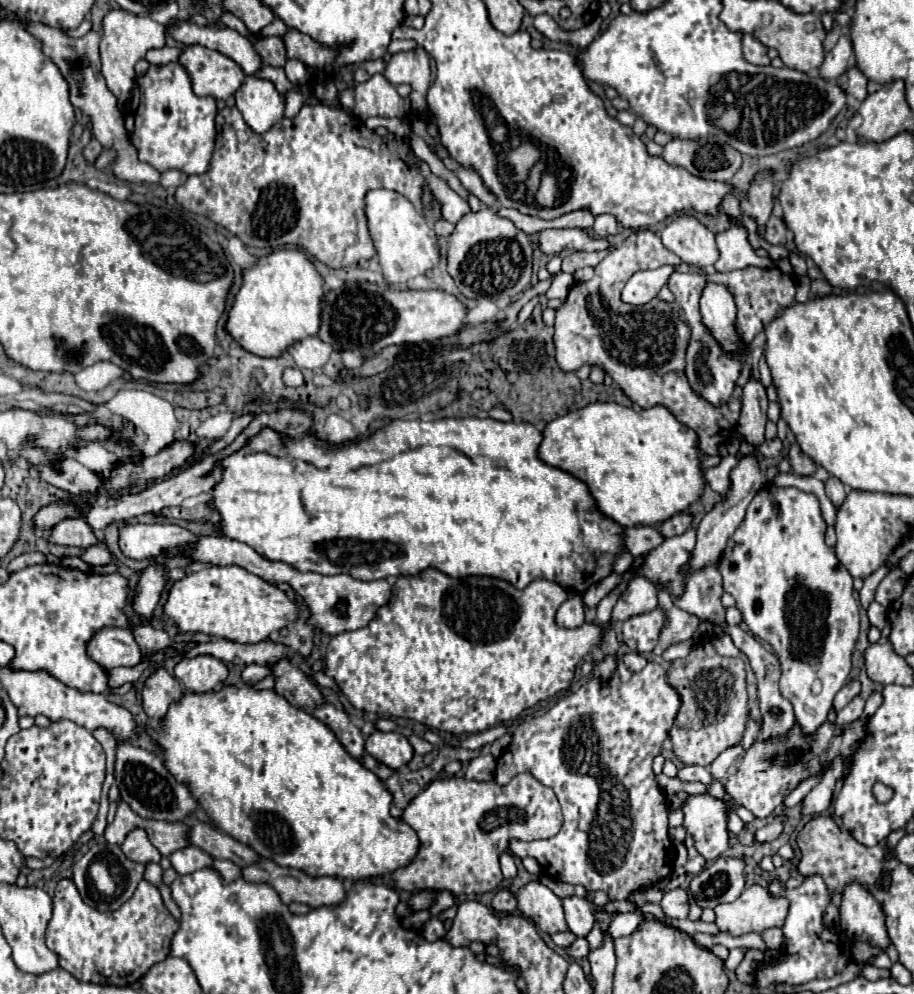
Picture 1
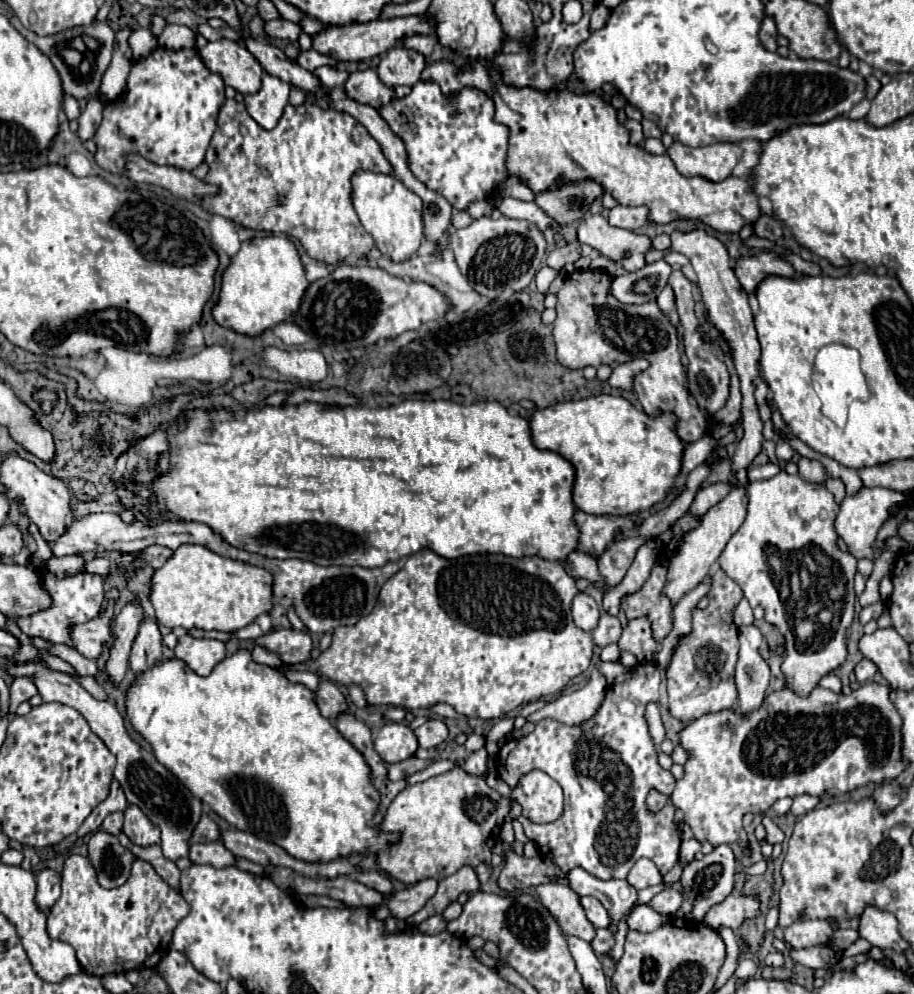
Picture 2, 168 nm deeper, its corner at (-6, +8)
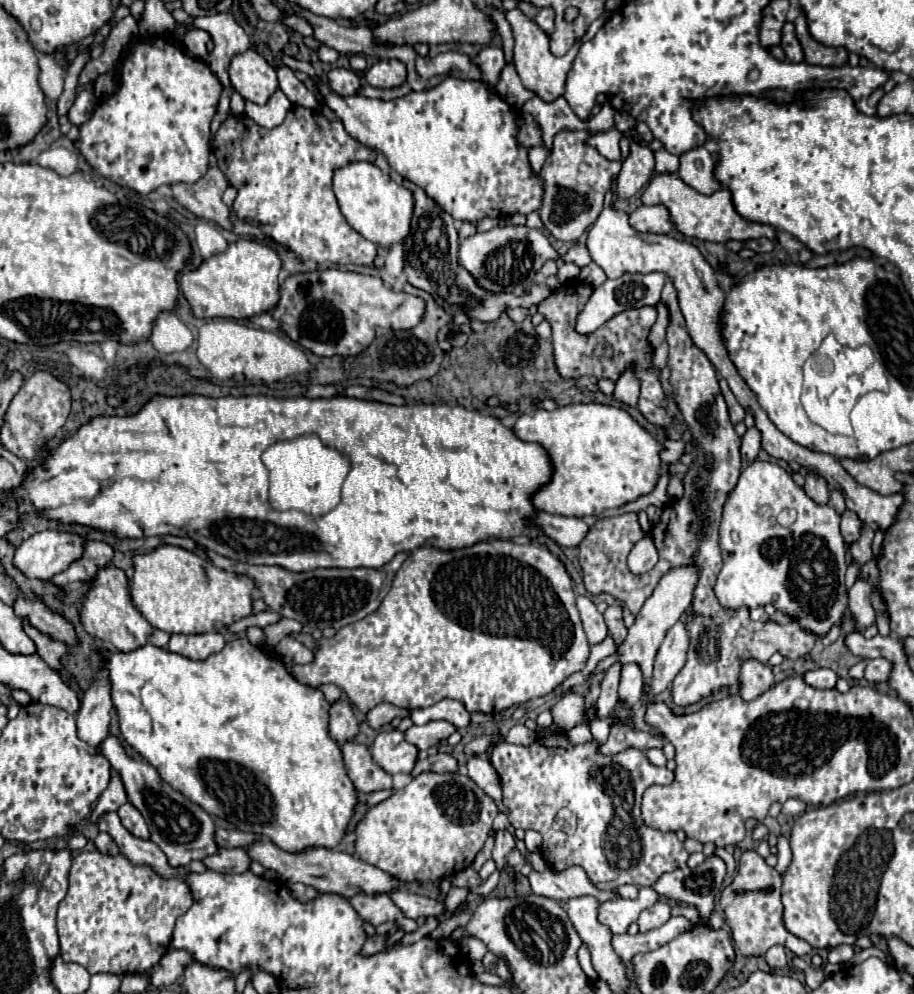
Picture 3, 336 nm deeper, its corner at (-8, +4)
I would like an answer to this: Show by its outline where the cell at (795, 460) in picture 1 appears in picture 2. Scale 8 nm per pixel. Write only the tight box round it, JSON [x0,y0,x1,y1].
[798,458,826,484]

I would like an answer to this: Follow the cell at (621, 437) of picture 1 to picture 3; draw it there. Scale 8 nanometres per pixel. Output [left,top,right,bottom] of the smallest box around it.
[512,404,662,518]

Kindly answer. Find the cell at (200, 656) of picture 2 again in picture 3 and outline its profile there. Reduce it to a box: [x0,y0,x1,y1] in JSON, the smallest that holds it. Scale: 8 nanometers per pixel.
[168,632,226,660]

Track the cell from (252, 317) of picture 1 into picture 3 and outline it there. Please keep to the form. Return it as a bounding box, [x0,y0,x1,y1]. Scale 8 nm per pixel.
[180,238,280,318]

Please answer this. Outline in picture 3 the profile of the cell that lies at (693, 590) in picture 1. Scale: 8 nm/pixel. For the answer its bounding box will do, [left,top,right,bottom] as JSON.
[650,622,688,696]

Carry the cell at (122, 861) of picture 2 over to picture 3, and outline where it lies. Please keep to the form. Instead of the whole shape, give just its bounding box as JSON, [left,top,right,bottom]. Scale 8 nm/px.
[96,832,120,856]

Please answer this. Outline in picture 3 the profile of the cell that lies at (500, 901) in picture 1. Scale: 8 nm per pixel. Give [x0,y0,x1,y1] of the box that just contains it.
[492,830,514,876]

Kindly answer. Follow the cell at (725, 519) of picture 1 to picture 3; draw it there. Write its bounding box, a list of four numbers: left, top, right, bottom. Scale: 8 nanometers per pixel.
[593,566,698,700]

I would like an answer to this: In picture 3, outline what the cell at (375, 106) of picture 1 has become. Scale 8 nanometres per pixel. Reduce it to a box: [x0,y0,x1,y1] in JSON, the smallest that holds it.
[326,68,360,96]

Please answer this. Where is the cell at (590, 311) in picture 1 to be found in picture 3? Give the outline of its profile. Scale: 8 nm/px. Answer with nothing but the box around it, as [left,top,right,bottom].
[538,280,682,440]

